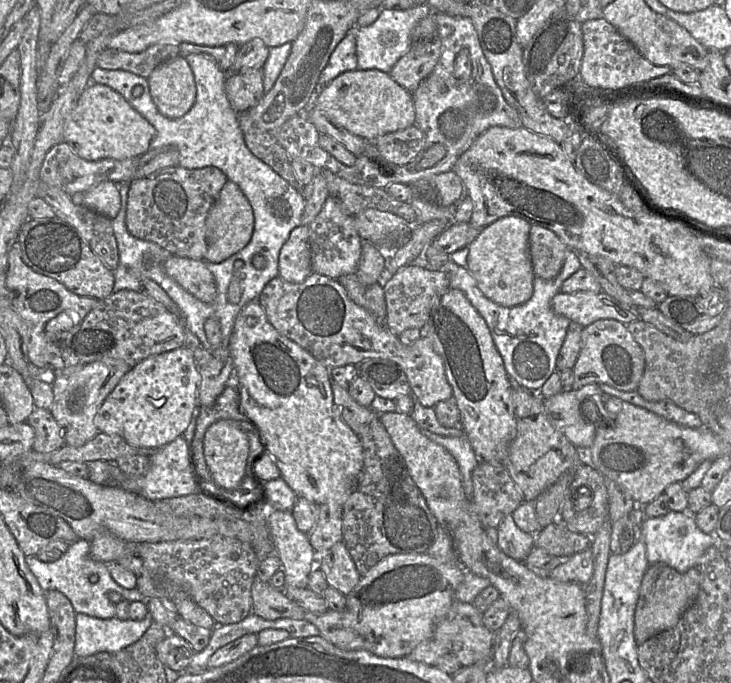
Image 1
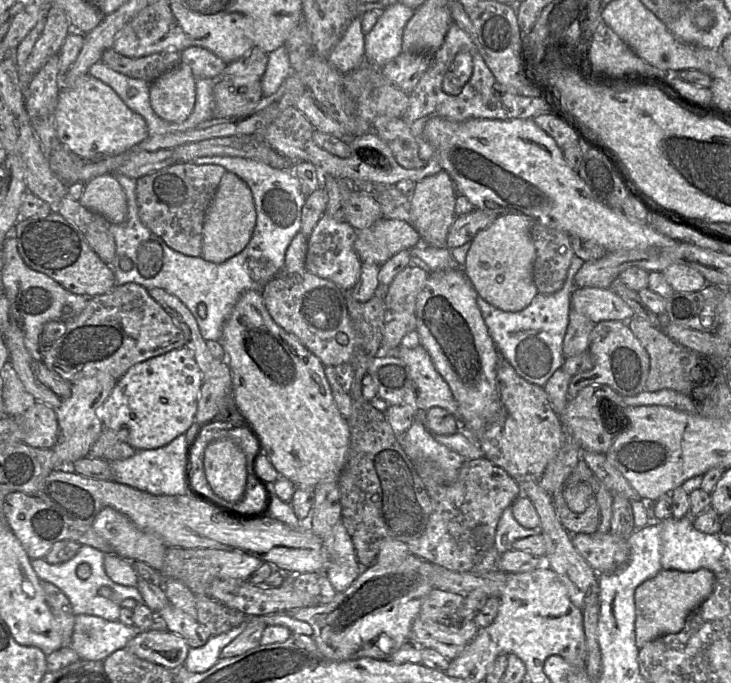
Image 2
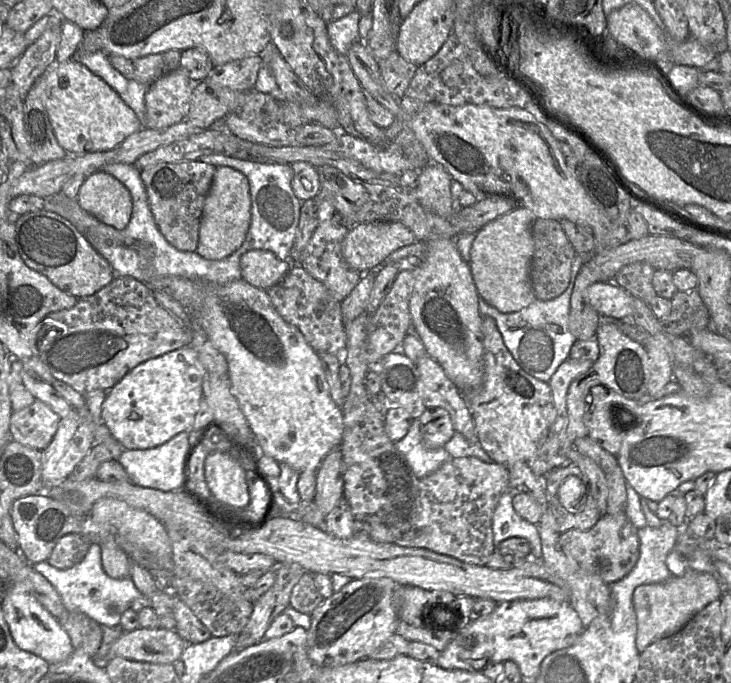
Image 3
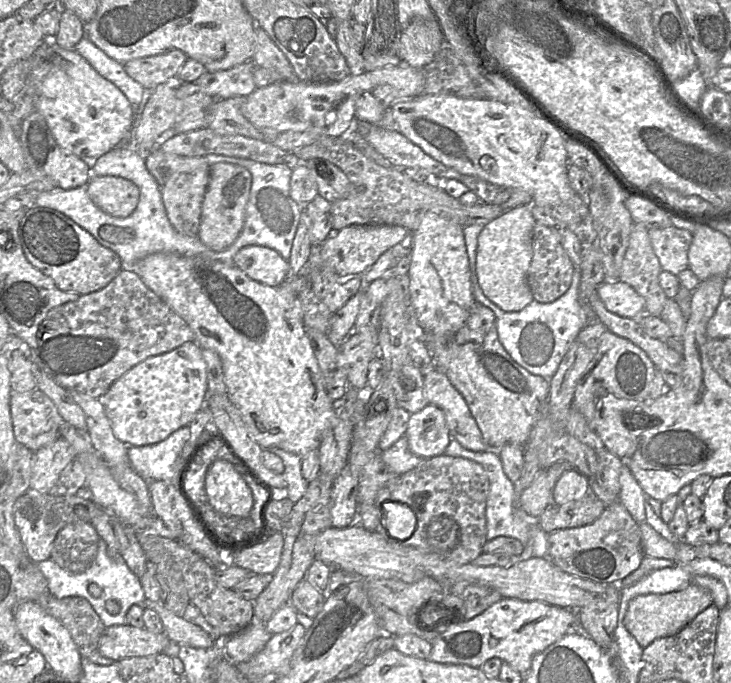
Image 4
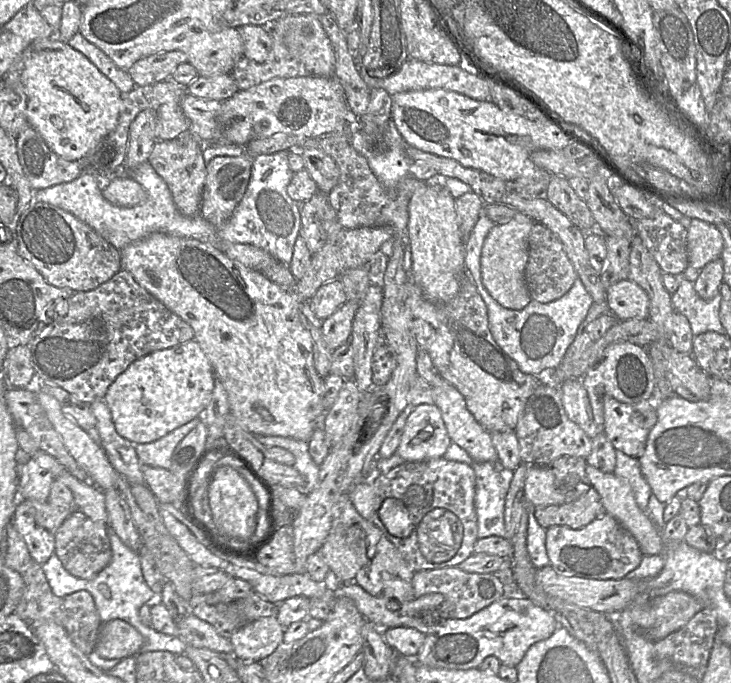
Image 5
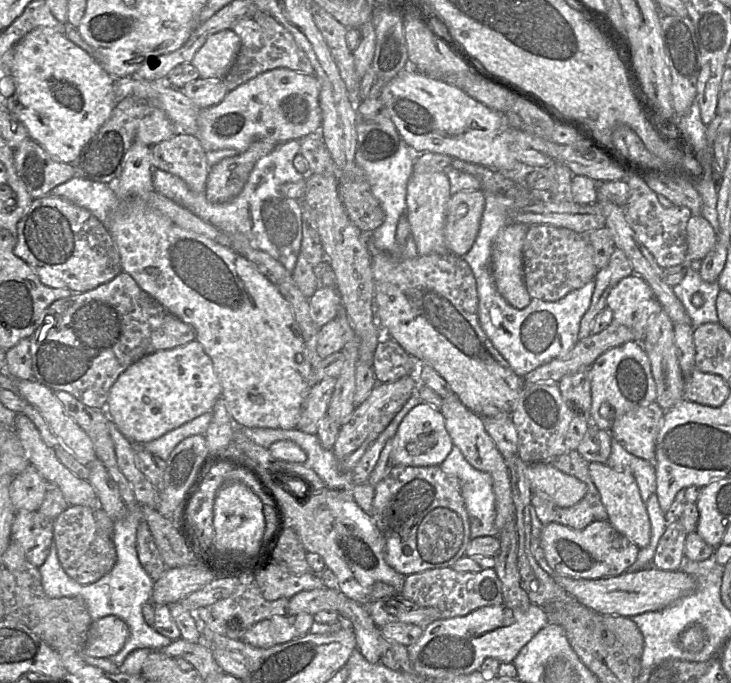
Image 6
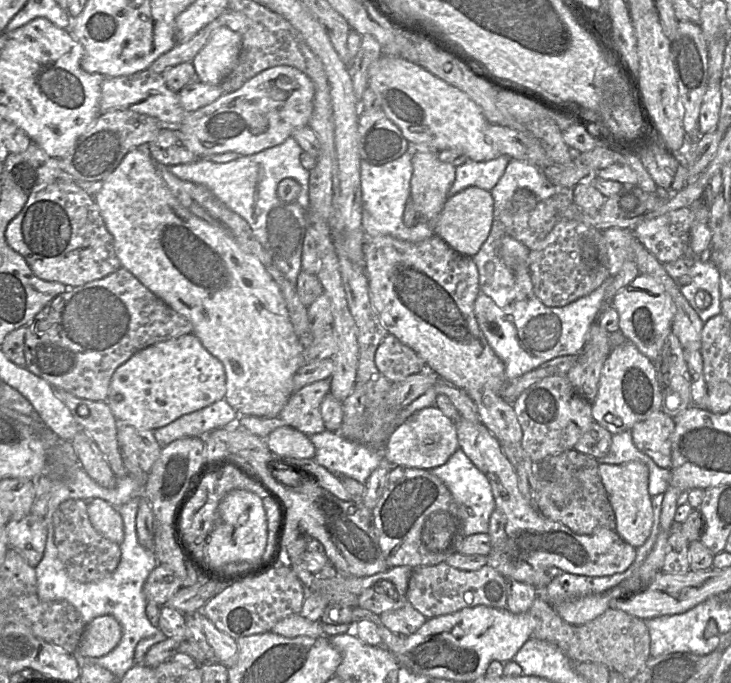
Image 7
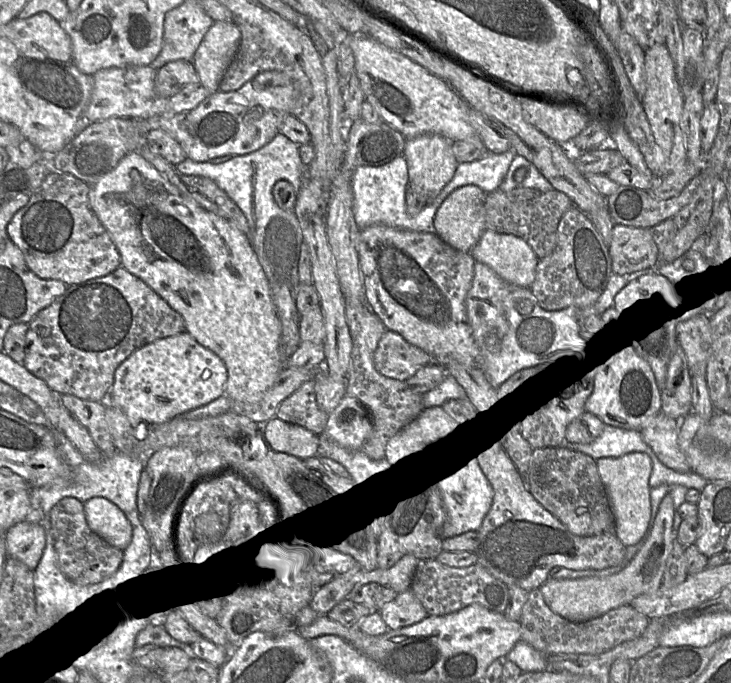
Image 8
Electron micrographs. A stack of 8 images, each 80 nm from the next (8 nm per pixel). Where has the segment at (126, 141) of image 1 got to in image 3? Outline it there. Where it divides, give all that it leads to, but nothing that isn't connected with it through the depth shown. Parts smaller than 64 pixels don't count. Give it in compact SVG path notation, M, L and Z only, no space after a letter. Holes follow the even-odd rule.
M78 59L55 60L41 77L50 123L58 143L69 155L112 150L142 128L136 114L121 97Z

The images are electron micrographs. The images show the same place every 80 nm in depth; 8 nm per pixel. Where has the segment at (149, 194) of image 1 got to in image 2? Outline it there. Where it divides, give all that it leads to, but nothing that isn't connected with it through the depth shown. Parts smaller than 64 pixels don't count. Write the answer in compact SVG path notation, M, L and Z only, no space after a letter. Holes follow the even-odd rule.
M174 163L136 180L139 219L171 249L186 256L201 257L207 208L226 169L219 165Z

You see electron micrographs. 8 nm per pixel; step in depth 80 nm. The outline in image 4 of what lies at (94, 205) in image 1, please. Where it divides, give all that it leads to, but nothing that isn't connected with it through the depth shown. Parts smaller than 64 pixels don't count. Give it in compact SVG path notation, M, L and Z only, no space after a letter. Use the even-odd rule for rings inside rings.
M91 176L87 192L93 203L106 214L126 218L136 209L140 192L131 181L115 176Z

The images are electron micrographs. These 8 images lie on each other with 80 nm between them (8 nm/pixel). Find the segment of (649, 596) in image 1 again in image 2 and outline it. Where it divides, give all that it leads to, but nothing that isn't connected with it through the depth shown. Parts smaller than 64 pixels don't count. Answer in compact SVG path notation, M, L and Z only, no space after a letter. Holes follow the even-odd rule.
M662 569L640 584L634 592L637 648L657 637L681 631L687 616L712 593L714 585L715 574L707 569L689 572Z

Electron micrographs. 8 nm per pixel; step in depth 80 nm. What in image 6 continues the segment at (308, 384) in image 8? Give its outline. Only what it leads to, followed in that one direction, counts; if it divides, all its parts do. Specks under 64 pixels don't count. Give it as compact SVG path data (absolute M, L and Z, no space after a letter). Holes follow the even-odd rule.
M324 378L314 384L303 403L297 429L307 434L316 434L318 423L329 408L336 378Z

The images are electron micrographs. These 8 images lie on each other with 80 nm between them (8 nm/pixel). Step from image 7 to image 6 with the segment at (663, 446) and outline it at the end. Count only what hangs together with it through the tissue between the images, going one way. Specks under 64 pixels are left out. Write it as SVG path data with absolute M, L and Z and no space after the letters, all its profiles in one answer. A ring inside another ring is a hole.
M656 401L652 402L615 418L609 433L627 452L653 463L656 437L663 425L664 413Z

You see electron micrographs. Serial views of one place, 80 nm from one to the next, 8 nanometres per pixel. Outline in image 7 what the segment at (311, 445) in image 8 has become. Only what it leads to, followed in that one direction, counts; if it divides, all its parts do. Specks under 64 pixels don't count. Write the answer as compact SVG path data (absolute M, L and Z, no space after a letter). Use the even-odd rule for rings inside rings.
M291 426L276 428L268 435L266 442L278 461L312 459L315 456L315 447L309 436Z

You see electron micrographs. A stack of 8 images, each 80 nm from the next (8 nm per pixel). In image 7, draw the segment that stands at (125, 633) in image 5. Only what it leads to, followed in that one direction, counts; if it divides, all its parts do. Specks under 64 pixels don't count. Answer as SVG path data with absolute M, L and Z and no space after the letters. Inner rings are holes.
M97 617L86 625L78 654L90 658L104 656L119 644L121 637L122 628L114 617Z

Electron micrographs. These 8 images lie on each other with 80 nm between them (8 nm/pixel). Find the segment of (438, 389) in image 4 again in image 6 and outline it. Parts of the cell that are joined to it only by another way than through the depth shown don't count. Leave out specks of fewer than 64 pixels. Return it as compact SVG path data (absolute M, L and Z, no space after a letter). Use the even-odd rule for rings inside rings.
M455 394L443 399L440 412L444 417L445 427L453 444L460 449L465 459L474 468L488 473L491 476L495 495L495 526L500 531L508 522L515 519L515 507L511 494L511 482L505 459L487 433L482 417L465 407Z

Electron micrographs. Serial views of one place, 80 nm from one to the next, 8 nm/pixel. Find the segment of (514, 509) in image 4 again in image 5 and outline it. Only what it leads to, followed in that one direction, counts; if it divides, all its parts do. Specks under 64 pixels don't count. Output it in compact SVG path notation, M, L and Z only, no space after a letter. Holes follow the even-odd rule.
M451 443L445 452L444 459L461 462L472 467L475 473L475 497L474 506L477 516L478 538L488 536L506 537L504 508L505 500L510 487L510 477L501 469L501 467L493 462L476 462L469 454L455 443Z

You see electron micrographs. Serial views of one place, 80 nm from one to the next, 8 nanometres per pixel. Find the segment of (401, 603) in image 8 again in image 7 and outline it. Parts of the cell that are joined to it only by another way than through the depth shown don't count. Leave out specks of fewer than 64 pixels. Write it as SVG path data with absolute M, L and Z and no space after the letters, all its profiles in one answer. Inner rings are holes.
M407 601L403 605L379 615L381 624L392 633L407 637L415 633L427 620Z

